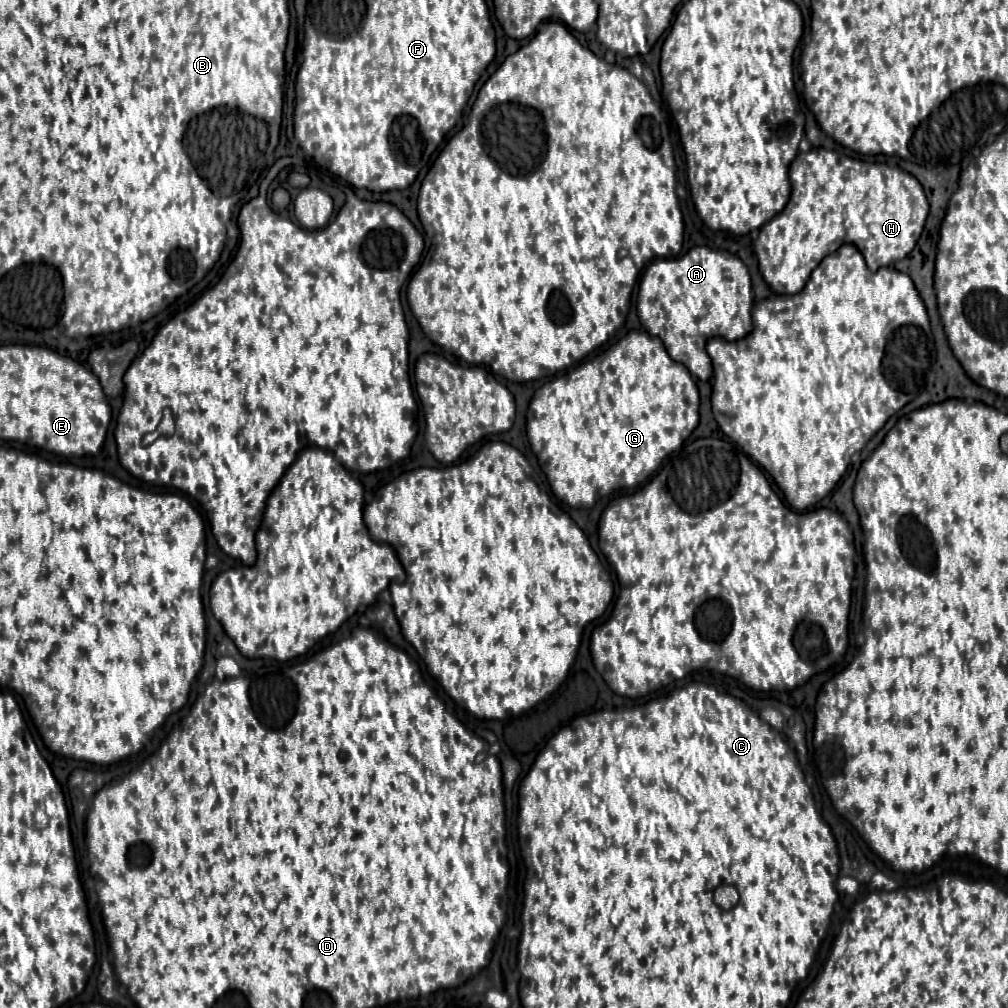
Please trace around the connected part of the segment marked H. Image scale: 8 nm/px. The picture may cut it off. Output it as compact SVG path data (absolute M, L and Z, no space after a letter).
M825 148L799 152L789 166L789 180L793 186L789 204L781 214L777 214L759 230L759 238L755 240L759 270L765 282L777 294L791 296L795 292L801 292L803 284L807 284L811 272L819 266L819 262L827 254L839 250L843 244L857 246L871 272L877 272L883 266L903 260L917 244L929 214L929 202L925 198L923 186L917 182L915 176L899 168L891 168L887 164L861 162Z

